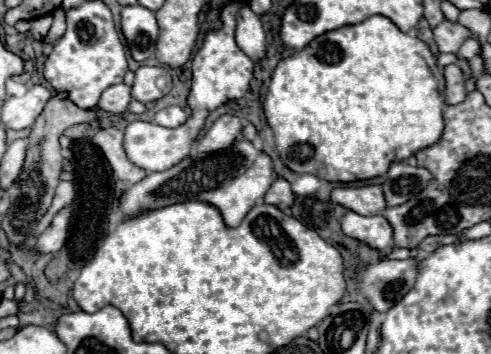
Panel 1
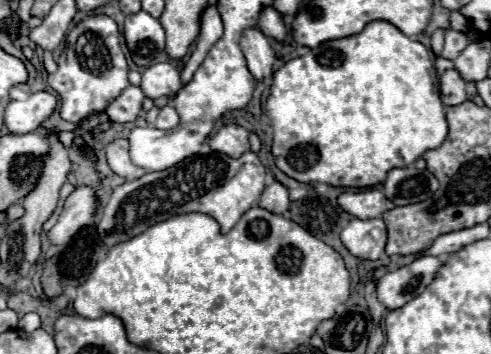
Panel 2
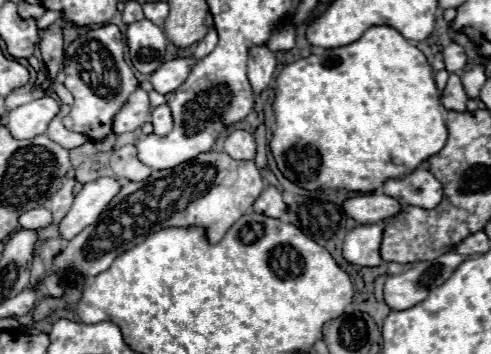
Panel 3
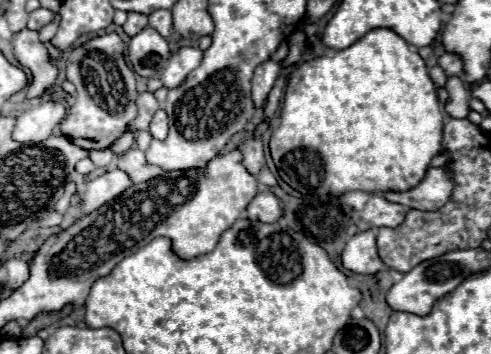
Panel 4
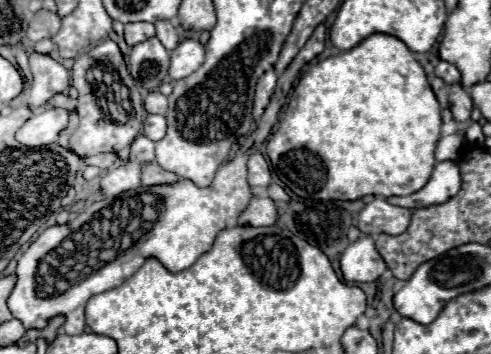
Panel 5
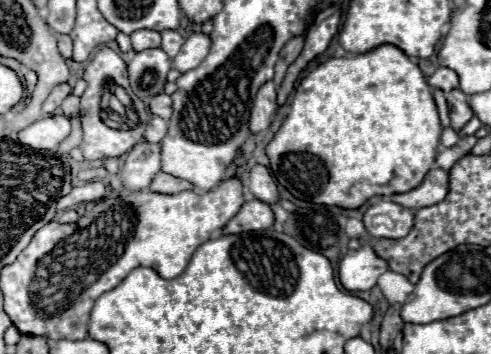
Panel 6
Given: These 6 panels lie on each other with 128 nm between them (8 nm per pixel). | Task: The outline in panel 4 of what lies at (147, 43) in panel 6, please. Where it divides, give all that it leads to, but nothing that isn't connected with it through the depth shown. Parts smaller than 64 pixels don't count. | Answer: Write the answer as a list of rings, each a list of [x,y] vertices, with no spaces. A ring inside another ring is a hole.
[[[130,12],[128,14],[128,20],[126,20],[126,24],[122,26],[124,28],[124,32],[128,34],[128,36],[136,36],[136,32],[140,32],[142,28],[146,28],[148,26],[148,18],[144,16],[144,14],[134,14],[134,12]]]

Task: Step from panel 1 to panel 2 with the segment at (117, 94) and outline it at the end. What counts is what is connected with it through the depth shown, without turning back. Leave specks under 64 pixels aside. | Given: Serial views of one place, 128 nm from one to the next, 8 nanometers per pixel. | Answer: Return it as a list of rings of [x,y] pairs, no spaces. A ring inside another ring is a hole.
[[[128,86],[110,106],[110,120],[118,124],[134,122],[138,114],[142,112],[142,102],[144,102],[144,92],[138,86]]]

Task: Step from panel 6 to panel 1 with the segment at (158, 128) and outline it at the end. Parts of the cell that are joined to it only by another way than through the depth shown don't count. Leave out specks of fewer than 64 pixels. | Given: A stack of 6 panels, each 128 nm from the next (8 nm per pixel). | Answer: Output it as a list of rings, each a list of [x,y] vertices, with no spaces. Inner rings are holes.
[[[168,106],[168,108],[156,112],[156,124],[164,126],[164,128],[176,128],[176,126],[184,124],[186,118],[188,118],[188,114],[180,106]]]

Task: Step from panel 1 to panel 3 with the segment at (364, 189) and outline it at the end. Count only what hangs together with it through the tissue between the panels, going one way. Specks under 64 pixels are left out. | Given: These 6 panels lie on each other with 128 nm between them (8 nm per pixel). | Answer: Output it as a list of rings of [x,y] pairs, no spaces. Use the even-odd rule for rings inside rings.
[[[382,192],[358,194],[344,202],[344,212],[358,224],[376,224],[400,212],[400,202]]]

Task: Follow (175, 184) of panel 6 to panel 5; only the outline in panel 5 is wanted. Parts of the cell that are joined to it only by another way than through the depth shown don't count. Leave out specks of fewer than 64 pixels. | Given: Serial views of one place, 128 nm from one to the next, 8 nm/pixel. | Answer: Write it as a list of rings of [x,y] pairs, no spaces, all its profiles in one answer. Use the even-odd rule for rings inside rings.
[[[144,164],[142,168],[142,184],[144,186],[156,186],[156,184],[176,184],[180,180],[174,172],[162,170],[158,164]]]

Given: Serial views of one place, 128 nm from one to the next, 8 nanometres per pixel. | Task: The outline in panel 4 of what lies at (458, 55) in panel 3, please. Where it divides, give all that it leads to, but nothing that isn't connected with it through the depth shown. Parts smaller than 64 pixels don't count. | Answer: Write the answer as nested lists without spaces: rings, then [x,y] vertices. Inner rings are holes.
[[[442,54],[438,58],[438,66],[446,72],[446,76],[460,76],[462,74],[462,60],[456,54]]]

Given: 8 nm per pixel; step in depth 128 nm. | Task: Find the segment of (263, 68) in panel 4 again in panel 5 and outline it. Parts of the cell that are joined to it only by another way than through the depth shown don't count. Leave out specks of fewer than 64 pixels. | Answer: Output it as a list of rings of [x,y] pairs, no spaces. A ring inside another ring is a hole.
[[[270,70],[270,72],[266,72],[266,74],[258,80],[256,96],[254,96],[254,110],[252,110],[252,116],[254,116],[256,122],[260,120],[264,108],[266,108],[268,102],[270,102],[270,96],[272,96],[274,90],[276,90],[276,78],[278,78],[278,76],[274,74],[274,70]]]

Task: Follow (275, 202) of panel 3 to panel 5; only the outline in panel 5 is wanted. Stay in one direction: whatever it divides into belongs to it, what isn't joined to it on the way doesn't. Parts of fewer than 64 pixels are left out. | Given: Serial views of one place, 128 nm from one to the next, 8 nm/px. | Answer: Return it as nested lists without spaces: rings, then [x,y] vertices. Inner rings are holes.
[[[252,198],[240,214],[238,226],[272,226],[276,222],[276,204],[270,198]]]

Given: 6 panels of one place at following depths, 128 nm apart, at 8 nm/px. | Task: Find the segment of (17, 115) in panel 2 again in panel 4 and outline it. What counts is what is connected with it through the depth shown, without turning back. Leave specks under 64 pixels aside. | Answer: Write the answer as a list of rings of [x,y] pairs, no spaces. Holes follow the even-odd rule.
[[[54,100],[34,106],[16,118],[16,128],[12,138],[24,144],[40,144],[40,140],[46,140],[52,134],[56,134],[66,114],[68,114],[66,106]]]

